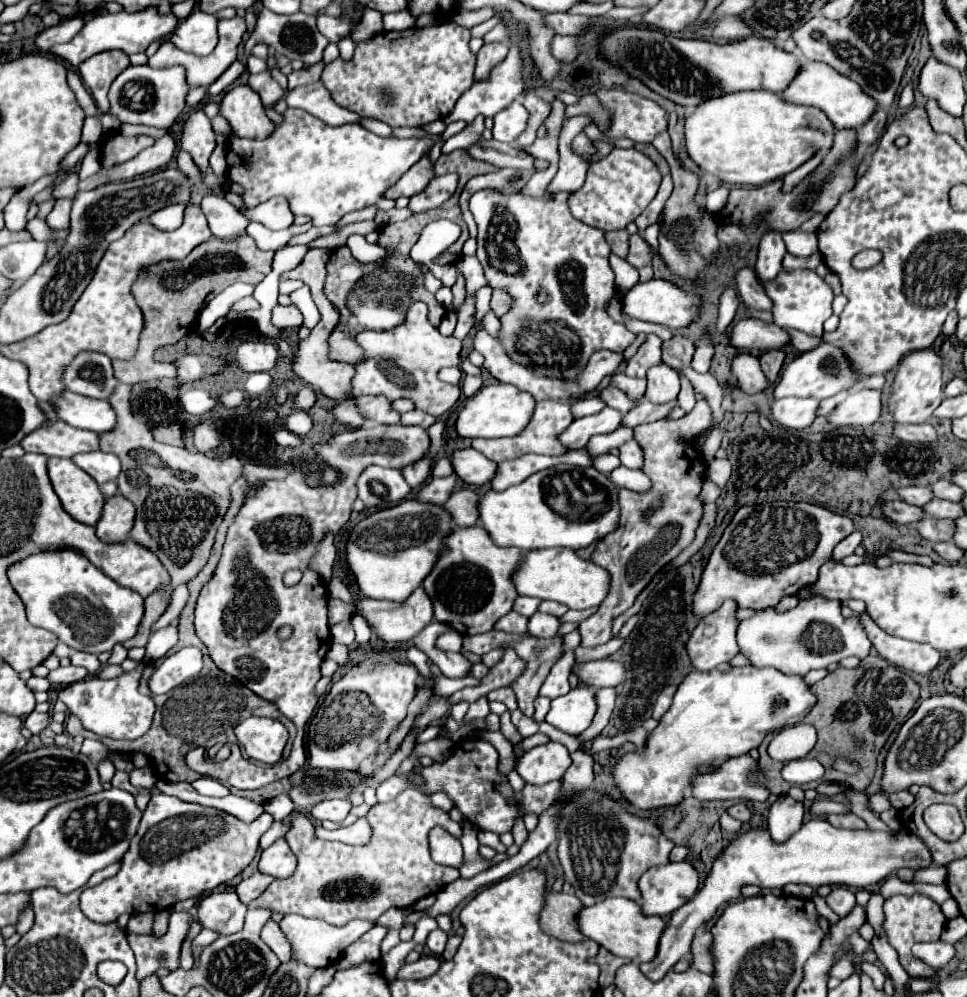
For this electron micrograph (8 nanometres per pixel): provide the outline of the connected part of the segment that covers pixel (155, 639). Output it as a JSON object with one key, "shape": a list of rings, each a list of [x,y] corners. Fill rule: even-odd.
{"shape":[[[168,625],[168,627],[156,631],[156,633],[150,637],[148,645],[146,645],[144,663],[156,661],[156,659],[168,655],[168,653],[176,647],[176,643],[178,643],[178,629],[176,629],[176,627]]]}

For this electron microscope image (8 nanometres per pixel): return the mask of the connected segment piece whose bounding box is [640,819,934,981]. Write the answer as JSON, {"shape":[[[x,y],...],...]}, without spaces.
{"shape":[[[810,819],[786,843],[774,843],[768,835],[768,829],[752,827],[750,831],[740,833],[724,849],[722,857],[716,859],[698,895],[672,915],[666,933],[662,935],[662,941],[658,945],[656,959],[650,963],[642,963],[640,969],[648,979],[660,981],[668,973],[668,969],[672,969],[684,955],[690,953],[690,943],[694,939],[696,929],[706,919],[710,919],[720,905],[736,901],[740,897],[740,887],[746,883],[768,889],[784,887],[786,883],[808,883],[814,887],[812,901],[817,912],[826,917],[832,925],[839,917],[830,909],[825,899],[816,894],[820,885],[846,885],[856,889],[868,889],[884,881],[890,873],[896,873],[898,869],[926,869],[932,863],[934,859],[926,843],[906,829],[900,829],[896,833],[870,829],[848,831],[832,827],[826,819]]]}

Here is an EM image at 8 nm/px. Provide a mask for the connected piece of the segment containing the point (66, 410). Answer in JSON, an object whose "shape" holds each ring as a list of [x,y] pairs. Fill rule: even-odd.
{"shape":[[[66,391],[56,401],[56,415],[76,429],[108,433],[116,429],[116,411],[108,401],[92,401]]]}

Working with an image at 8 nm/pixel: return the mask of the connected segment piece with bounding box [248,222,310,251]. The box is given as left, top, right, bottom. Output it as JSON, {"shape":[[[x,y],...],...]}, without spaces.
{"shape":[[[250,222],[248,227],[248,235],[256,241],[258,247],[266,245],[266,247],[272,247],[272,251],[276,251],[278,247],[286,245],[294,235],[300,235],[304,231],[308,231],[310,225],[290,225],[288,229],[282,229],[282,231],[272,231],[272,229],[266,229],[264,225],[260,223]]]}

